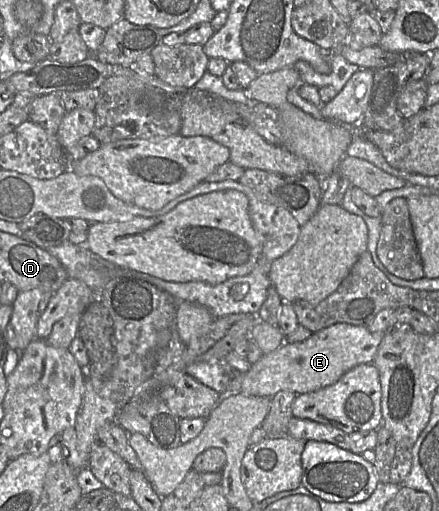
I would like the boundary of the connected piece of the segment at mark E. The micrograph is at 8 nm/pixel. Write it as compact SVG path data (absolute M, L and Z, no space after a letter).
M337 323L312 333L303 342L284 342L277 350L262 354L249 371L231 376L228 394L272 398L280 391L297 395L317 391L335 384L354 367L373 363L383 337L382 333L370 332L367 326Z

